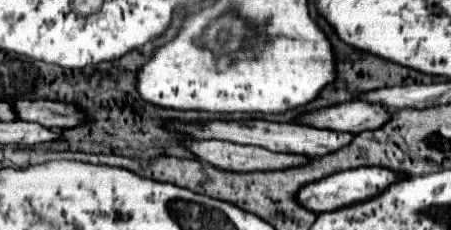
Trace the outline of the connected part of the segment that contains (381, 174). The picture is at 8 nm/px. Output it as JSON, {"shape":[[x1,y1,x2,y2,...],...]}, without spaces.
{"shape":[[366,166,366,168,354,168,354,170,344,170,344,172,336,172,332,176,326,176,318,182,310,182,306,184,302,190,298,190,296,194,296,202,312,212,330,212,330,210,338,210,342,206,350,206,354,202,362,202,368,198,374,198,374,194,380,194,380,190,384,190,386,186,404,180,406,176,398,176,396,172,388,170,388,168,378,168,378,166]]}

